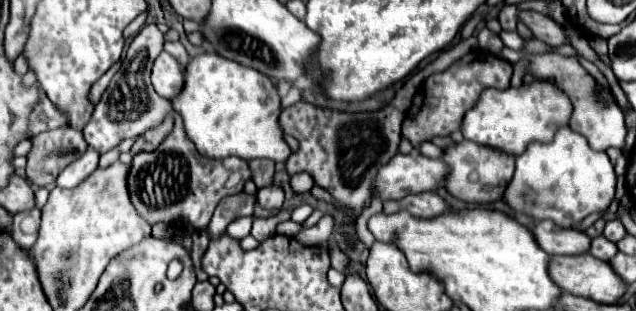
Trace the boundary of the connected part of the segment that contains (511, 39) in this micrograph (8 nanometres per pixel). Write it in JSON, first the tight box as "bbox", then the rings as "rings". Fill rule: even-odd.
{"bbox":[500,31,524,51],"rings":[[[502,31],[502,33],[500,33],[500,39],[504,41],[504,45],[506,45],[508,49],[516,49],[516,51],[522,49],[522,45],[524,45],[524,41],[520,39],[520,35],[518,35],[516,31],[514,31],[514,33],[512,33],[512,31]]]}

